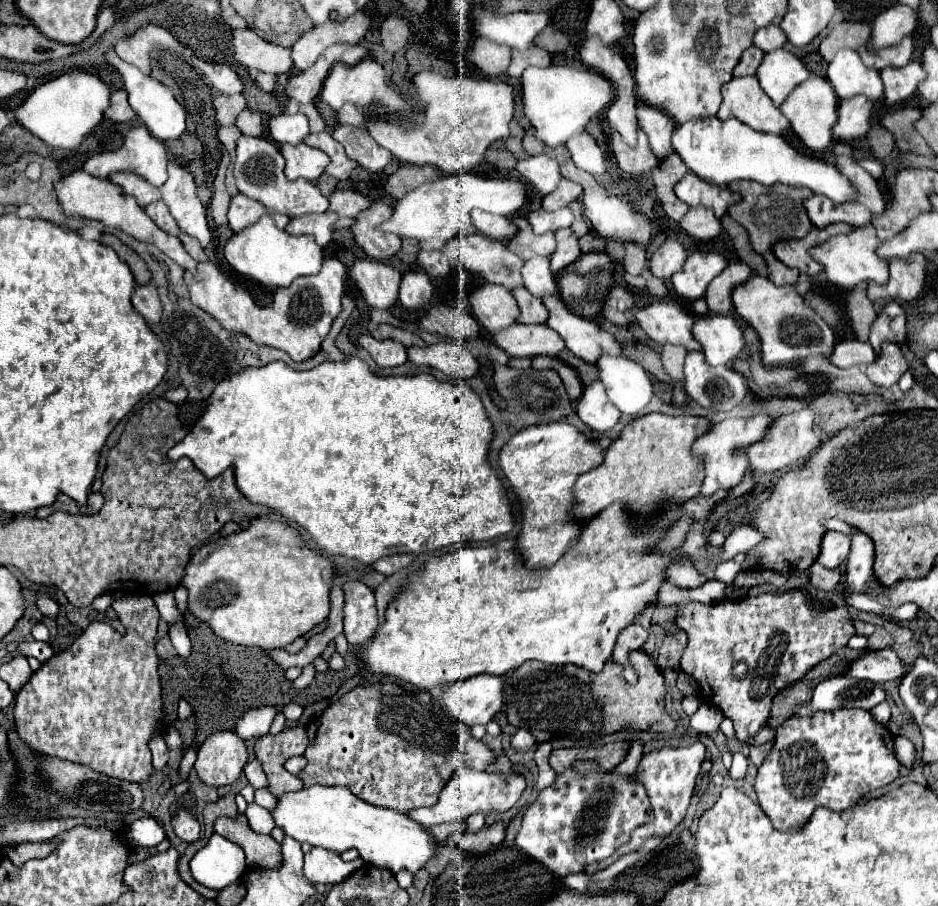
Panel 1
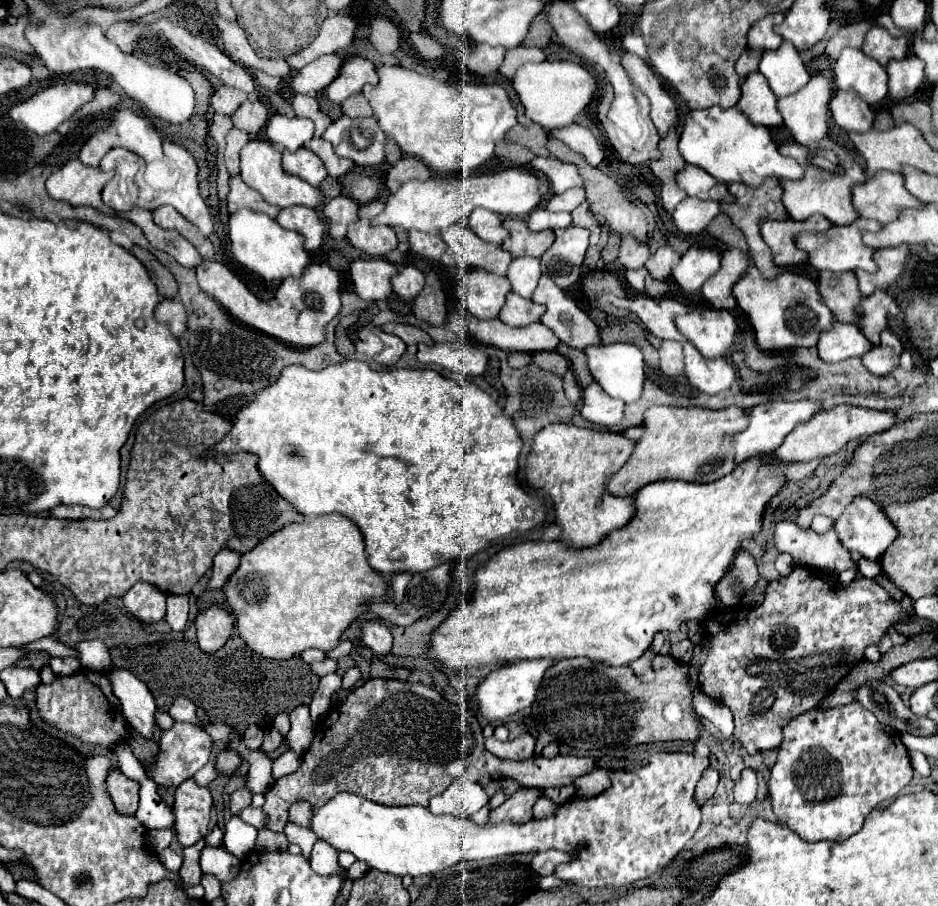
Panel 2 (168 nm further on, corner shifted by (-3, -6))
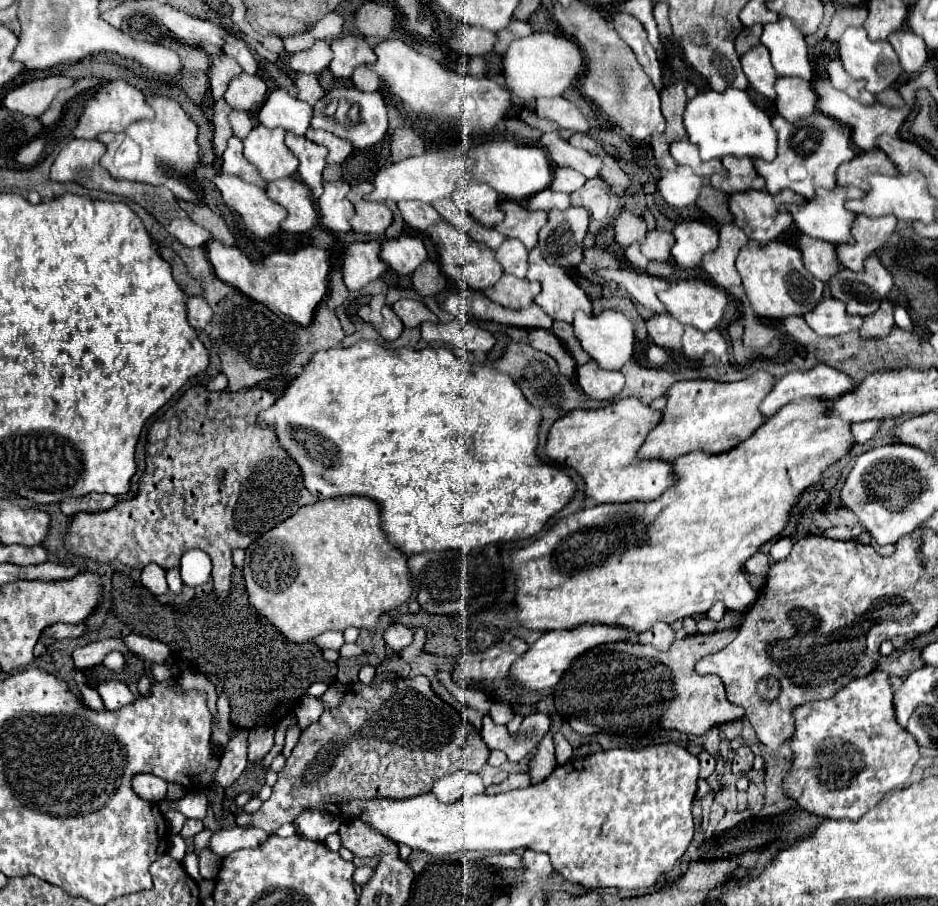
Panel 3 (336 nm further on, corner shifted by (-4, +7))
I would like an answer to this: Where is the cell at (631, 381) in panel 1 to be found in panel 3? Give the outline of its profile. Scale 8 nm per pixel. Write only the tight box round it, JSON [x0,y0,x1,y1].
[573,310,633,370]

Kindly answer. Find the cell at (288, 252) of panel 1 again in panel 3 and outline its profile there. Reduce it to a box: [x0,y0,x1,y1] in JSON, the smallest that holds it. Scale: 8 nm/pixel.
[213,172,287,240]

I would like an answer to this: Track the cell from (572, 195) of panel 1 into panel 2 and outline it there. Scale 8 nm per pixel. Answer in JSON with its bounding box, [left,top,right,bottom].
[548,187,586,211]

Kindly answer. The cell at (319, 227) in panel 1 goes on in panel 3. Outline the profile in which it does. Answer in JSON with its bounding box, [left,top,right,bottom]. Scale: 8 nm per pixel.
[267,178,317,232]

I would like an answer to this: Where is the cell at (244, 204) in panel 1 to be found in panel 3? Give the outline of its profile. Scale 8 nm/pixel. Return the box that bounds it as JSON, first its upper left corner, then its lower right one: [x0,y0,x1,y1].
[221,136,265,188]

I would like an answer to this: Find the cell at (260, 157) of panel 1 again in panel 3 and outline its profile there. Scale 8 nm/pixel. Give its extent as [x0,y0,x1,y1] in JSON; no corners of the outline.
[245,126,297,182]

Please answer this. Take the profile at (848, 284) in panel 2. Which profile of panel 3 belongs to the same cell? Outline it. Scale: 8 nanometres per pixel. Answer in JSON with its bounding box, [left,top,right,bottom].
[799,234,841,282]

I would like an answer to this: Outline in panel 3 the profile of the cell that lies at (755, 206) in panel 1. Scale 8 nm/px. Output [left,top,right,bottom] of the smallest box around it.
[709,156,765,194]

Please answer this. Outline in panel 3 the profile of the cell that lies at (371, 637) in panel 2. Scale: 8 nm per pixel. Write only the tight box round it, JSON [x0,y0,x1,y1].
[383,624,413,650]

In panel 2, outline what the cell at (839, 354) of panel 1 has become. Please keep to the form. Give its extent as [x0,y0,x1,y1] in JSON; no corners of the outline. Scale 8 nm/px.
[818,323,872,363]

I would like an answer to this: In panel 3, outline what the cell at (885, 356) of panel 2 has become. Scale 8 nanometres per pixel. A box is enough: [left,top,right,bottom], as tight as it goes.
[861,300,893,338]

